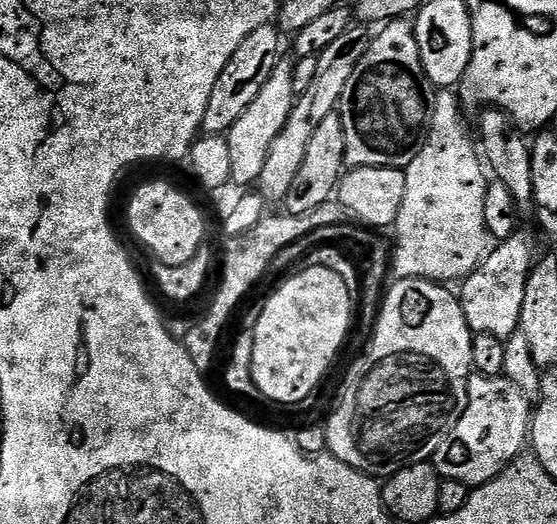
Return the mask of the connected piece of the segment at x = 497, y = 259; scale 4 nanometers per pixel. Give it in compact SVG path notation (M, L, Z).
M520 228L507 240L500 241L460 284L458 298L465 311L466 321L471 331L487 333L506 341L518 332L521 306L525 301L525 287L528 286L528 275L535 262L535 235Z

